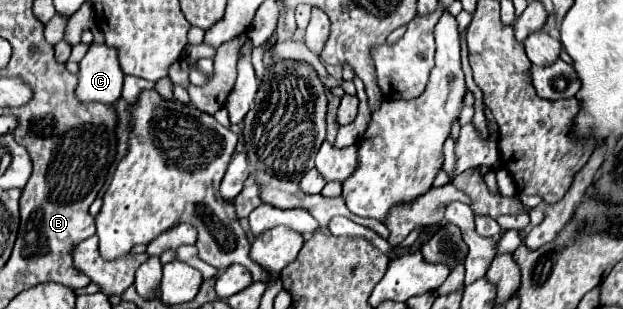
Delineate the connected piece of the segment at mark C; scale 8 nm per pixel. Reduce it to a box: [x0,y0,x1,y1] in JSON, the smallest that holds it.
[76,44,124,104]

